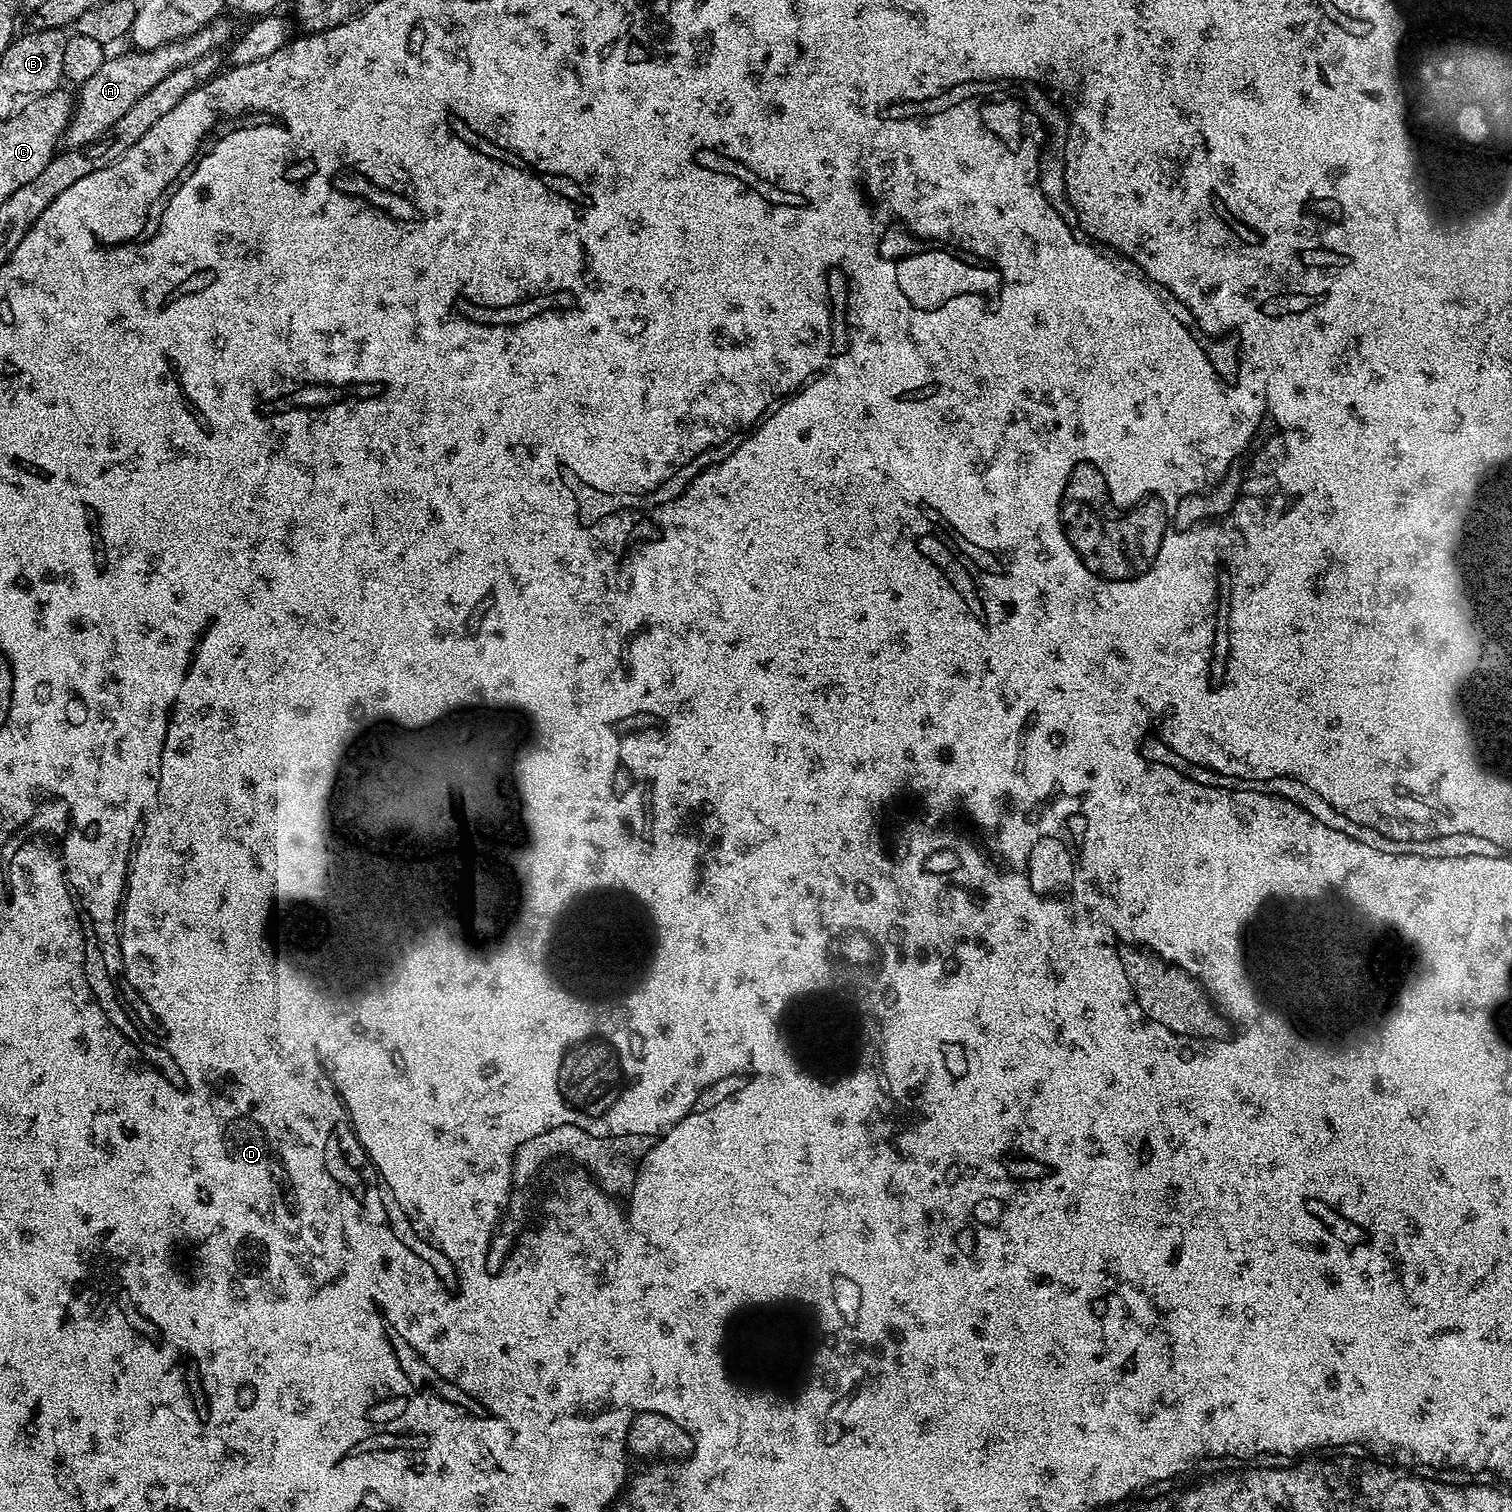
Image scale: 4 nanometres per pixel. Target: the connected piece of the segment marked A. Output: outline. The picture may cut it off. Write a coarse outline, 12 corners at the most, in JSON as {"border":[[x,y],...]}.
{"border":[[231,22],[109,55],[79,85],[63,143],[94,142],[166,74],[223,49]]}

